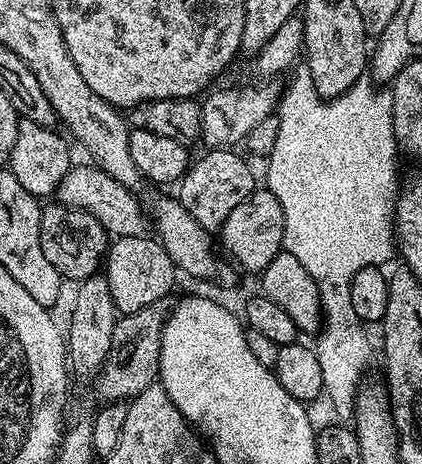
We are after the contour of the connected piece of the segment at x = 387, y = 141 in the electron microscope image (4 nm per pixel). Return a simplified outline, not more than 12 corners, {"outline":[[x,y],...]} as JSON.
{"outline":[[303,63],[264,184],[315,279],[324,396],[373,357],[351,283],[395,257],[393,90],[323,98]]}

